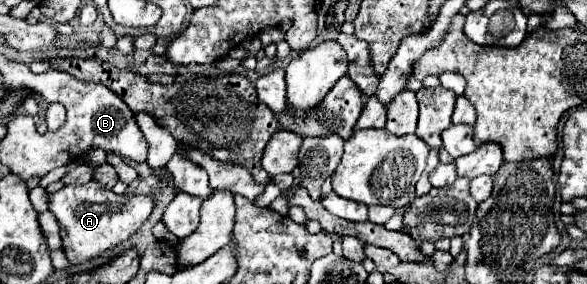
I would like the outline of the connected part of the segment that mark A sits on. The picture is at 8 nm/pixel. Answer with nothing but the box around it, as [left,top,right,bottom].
[49,179,155,263]

